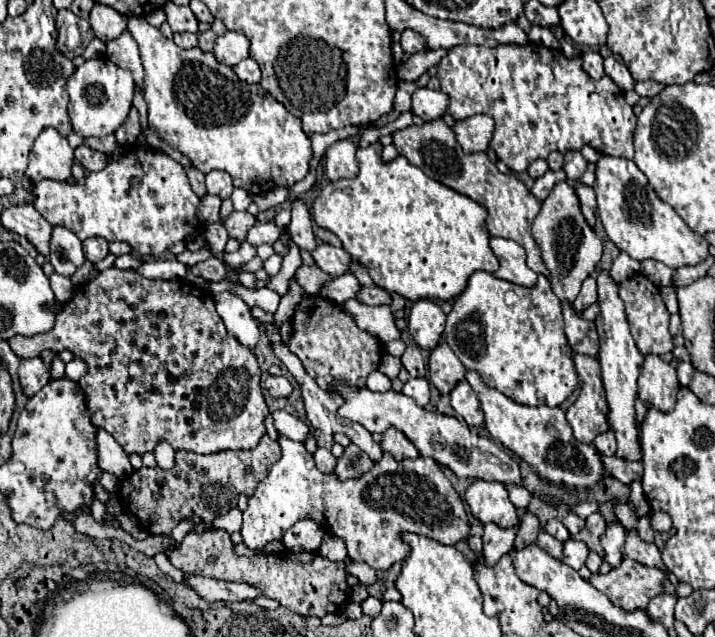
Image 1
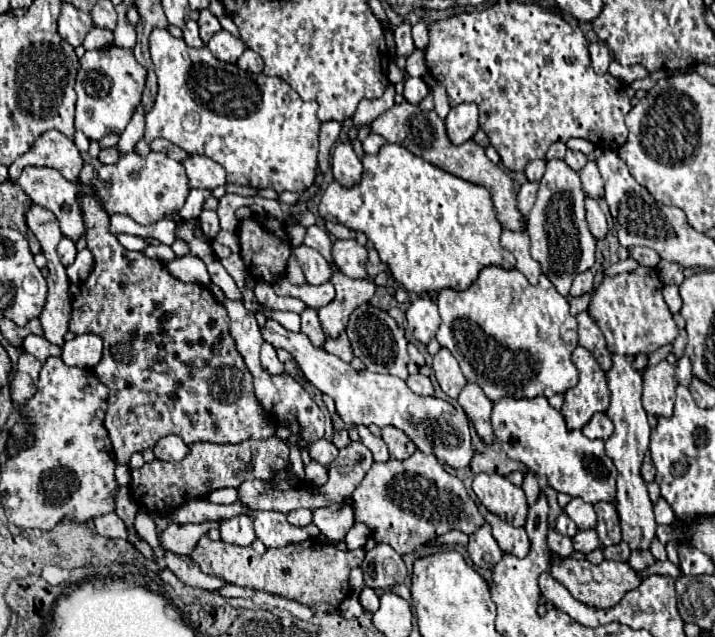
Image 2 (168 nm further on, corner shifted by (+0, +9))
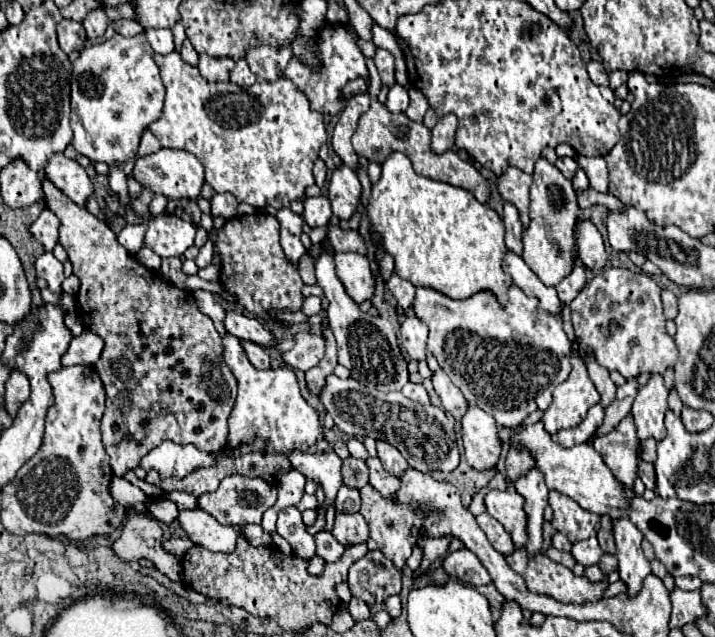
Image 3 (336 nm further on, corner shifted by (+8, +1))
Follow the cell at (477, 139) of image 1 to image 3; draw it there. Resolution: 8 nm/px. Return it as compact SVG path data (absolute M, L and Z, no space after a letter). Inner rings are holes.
M445 115L437 121L437 125L431 129L431 151L433 153L445 153L455 143L455 131L457 131L457 117Z

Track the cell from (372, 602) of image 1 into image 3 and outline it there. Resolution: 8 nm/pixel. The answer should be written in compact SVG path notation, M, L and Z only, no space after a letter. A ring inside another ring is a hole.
M351 597L347 609L349 609L349 613L351 613L351 617L353 617L355 621L363 621L363 619L369 619L369 617L371 617L369 607L365 605L365 601L361 601L361 599L357 599L357 597Z

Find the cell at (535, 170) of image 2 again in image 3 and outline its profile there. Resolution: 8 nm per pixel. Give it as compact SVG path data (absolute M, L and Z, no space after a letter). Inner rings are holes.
M507 167L507 171L497 177L497 191L507 203L519 209L523 229L527 229L529 223L529 185L531 175L523 173L517 167Z

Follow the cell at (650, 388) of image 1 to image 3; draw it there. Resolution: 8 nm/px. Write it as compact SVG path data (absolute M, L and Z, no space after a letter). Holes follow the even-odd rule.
M653 375L647 385L643 389L639 389L633 407L631 407L631 415L635 421L635 429L637 429L637 439L649 439L653 437L655 441L661 441L665 437L665 413L667 413L667 387L663 385L663 377L661 375Z

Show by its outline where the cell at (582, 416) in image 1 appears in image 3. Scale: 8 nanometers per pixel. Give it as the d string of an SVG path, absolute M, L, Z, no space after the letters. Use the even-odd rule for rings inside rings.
M573 353L571 355L571 373L567 381L555 387L553 401L549 409L543 413L543 425L547 433L557 433L561 429L575 429L587 415L587 409L599 403L599 393L593 381L587 375L587 367L583 359Z

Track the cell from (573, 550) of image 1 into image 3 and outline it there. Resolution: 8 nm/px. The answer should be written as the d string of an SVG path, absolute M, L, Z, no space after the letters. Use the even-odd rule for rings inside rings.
M589 537L585 541L577 541L573 543L573 549L571 549L573 557L577 563L581 563L583 567L589 567L589 565L597 565L599 557L603 555L599 543L597 543L597 537Z

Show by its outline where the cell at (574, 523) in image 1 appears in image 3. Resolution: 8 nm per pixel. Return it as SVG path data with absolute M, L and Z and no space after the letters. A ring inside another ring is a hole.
M549 491L549 505L553 509L553 529L563 533L571 543L589 539L599 531L599 515L583 511L579 503L559 495L559 491Z

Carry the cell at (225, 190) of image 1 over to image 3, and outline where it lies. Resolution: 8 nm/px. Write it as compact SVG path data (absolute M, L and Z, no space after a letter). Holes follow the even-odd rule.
M161 147L151 155L137 157L131 177L139 181L143 187L151 187L151 191L165 195L167 199L197 199L201 193L201 185L205 183L203 165L195 155L179 149L165 149L165 147Z

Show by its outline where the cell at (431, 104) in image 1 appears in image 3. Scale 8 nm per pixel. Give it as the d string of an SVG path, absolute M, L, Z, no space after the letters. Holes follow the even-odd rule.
M401 85L391 87L385 105L387 105L387 109L391 113L403 113L409 107L409 95L407 95L407 91Z

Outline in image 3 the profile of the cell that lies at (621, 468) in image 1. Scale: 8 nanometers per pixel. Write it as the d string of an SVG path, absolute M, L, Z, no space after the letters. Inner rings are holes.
M641 461L639 463L639 477L643 479L647 489L655 489L655 467L653 467L653 463Z

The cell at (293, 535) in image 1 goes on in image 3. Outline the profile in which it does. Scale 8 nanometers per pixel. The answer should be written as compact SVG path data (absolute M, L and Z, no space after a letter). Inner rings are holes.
M285 507L277 513L277 533L289 541L297 557L309 560L316 555L313 535L307 533L305 523L301 521L301 511L297 507Z

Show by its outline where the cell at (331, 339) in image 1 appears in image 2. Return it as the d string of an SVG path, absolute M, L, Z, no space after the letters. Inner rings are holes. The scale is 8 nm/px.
M341 331L339 337L329 337L325 335L325 343L323 343L323 349L327 353L333 353L337 357L341 357L345 363L351 363L353 361L353 347L351 347L351 341L347 339L347 333Z

